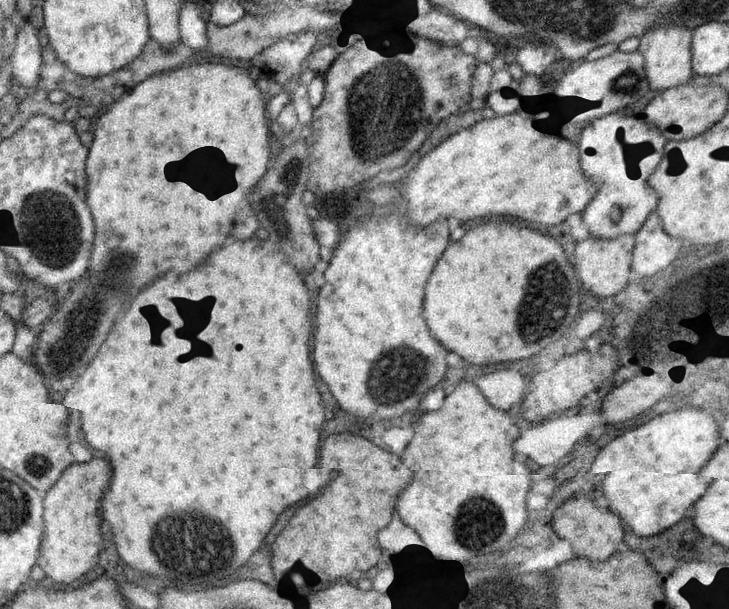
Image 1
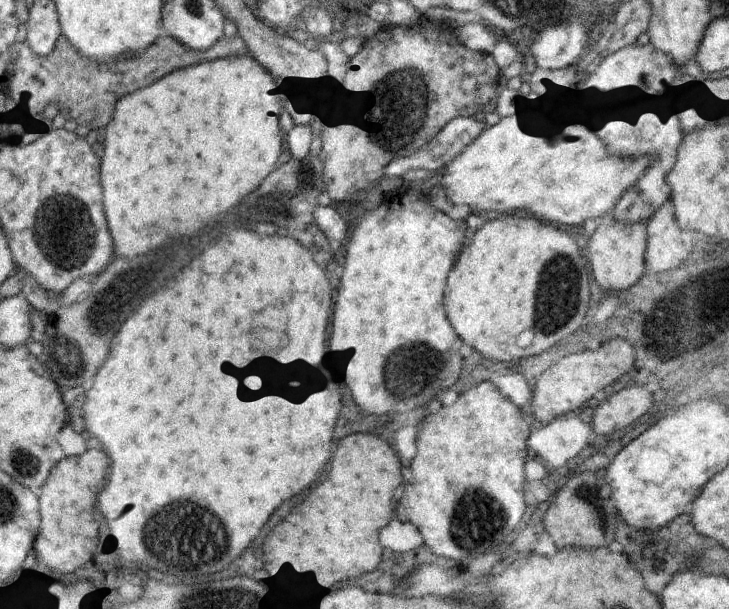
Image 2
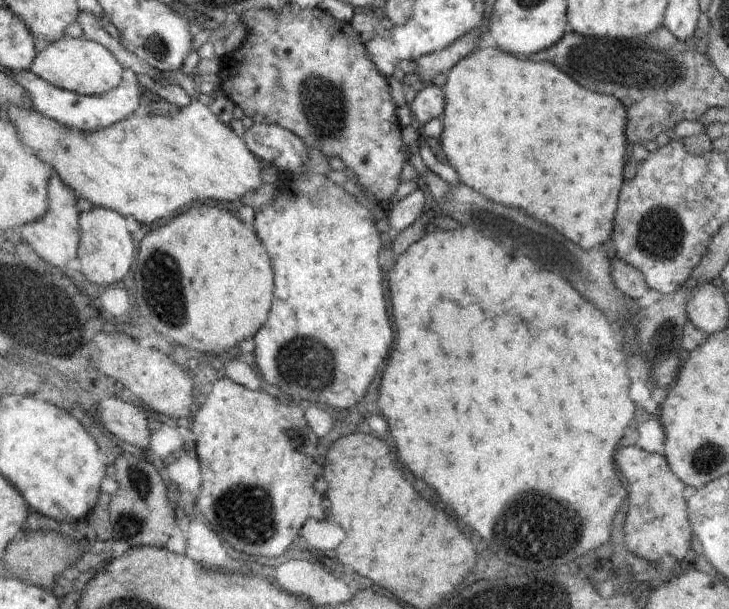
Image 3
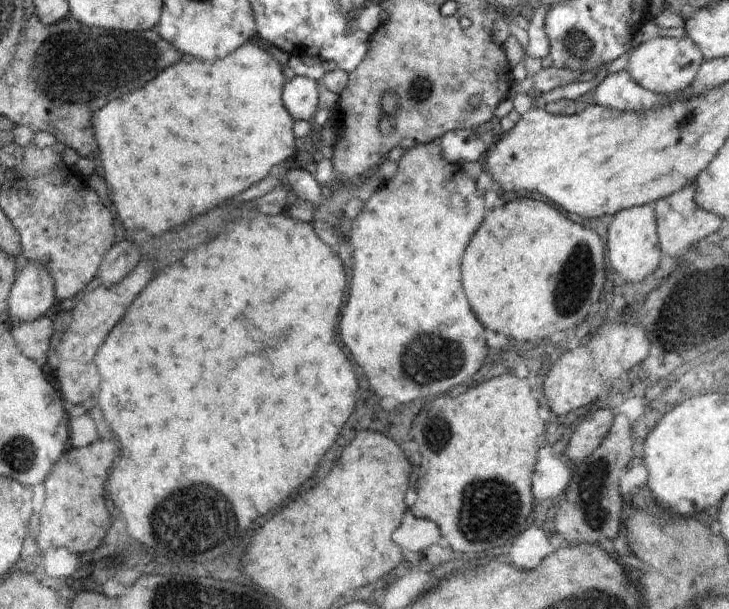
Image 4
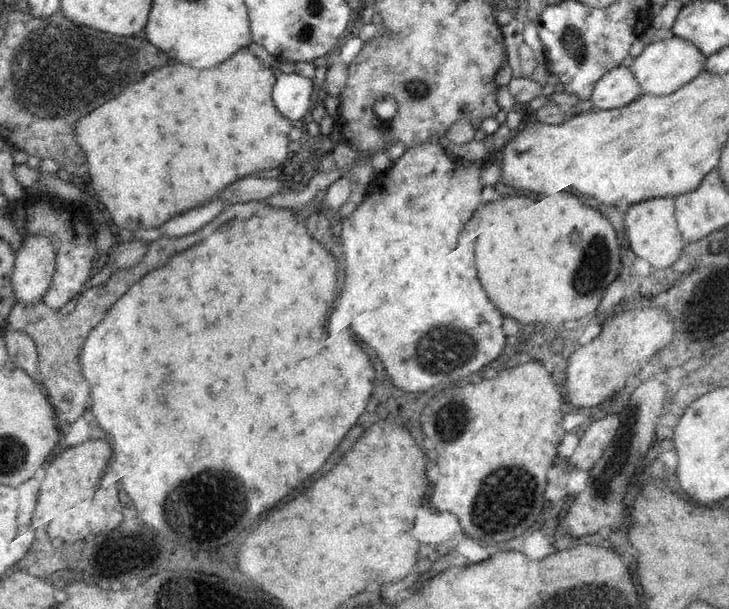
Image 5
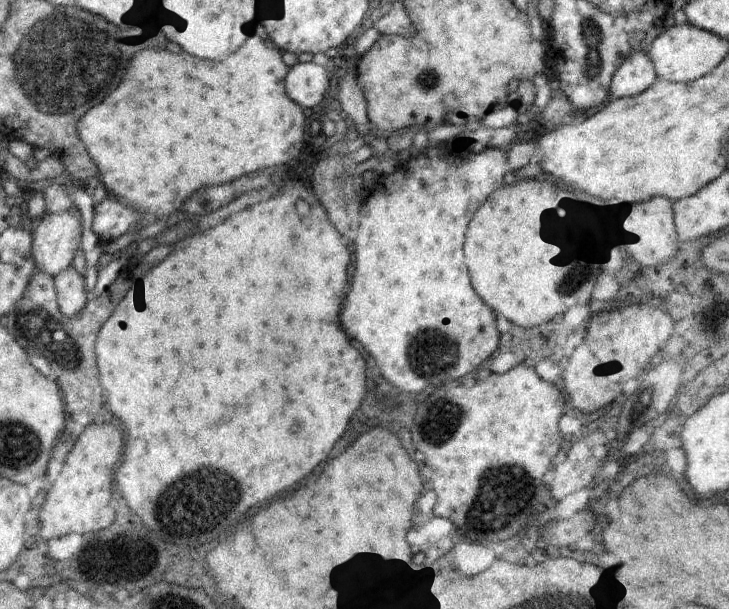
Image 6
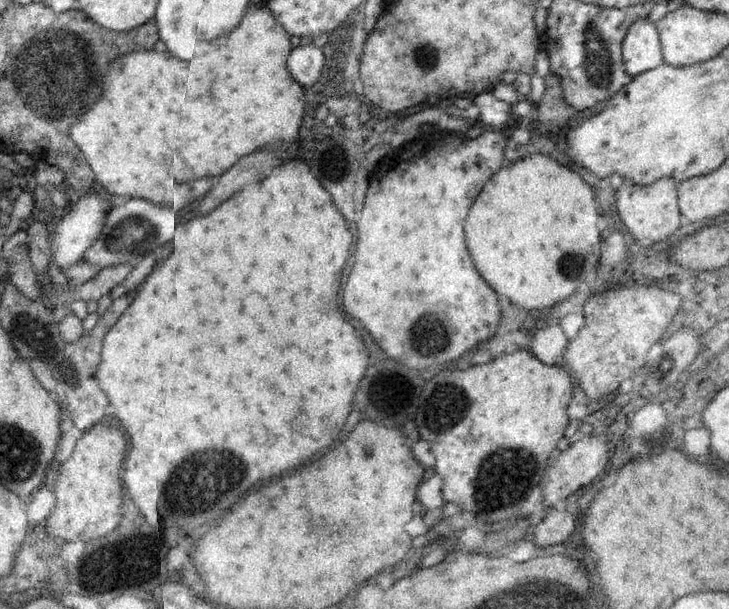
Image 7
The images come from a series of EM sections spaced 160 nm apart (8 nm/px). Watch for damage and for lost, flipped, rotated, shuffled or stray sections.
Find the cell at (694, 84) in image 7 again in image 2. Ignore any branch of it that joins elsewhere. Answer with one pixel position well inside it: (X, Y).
(564, 172)

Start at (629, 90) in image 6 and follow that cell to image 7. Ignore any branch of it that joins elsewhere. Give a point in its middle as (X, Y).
(642, 47)

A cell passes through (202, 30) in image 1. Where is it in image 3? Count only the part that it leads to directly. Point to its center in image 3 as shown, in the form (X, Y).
(529, 15)

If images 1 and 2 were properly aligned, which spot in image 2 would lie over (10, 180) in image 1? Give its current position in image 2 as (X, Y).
(19, 181)

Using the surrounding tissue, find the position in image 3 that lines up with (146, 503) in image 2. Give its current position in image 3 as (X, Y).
(582, 503)

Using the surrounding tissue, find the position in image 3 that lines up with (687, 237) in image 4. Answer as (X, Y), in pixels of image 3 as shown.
(41, 237)

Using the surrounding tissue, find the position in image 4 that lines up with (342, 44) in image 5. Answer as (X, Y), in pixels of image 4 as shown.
(353, 38)

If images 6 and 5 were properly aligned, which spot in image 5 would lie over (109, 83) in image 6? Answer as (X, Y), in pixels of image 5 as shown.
(98, 89)

